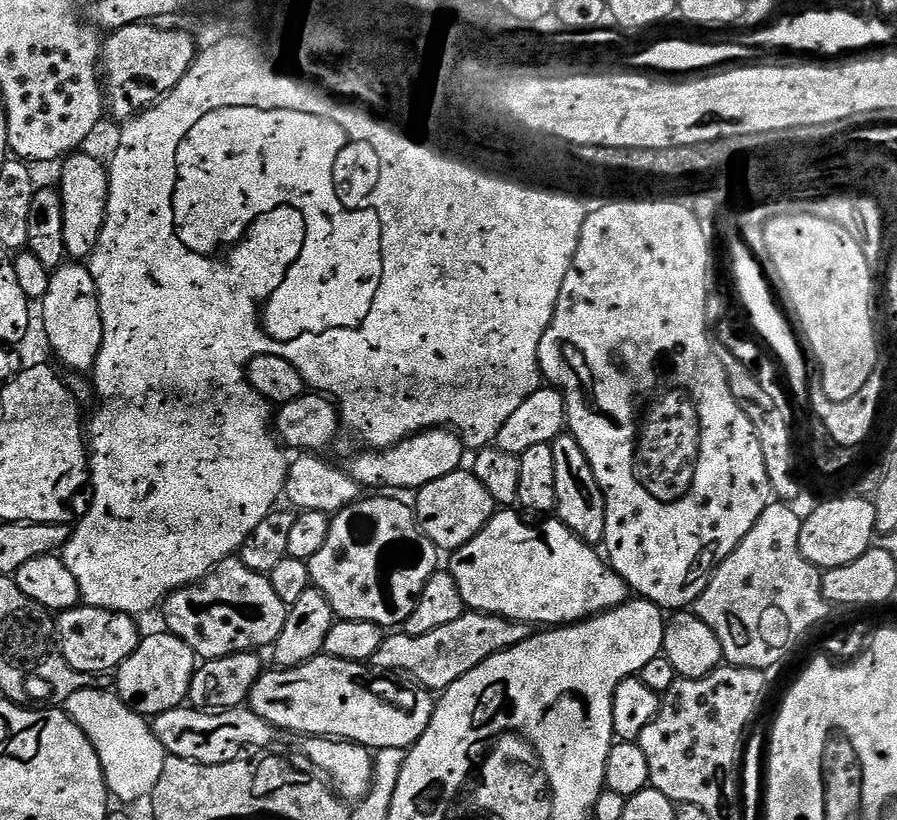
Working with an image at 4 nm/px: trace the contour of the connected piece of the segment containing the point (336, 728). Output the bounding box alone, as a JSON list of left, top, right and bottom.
[250,654,434,750]

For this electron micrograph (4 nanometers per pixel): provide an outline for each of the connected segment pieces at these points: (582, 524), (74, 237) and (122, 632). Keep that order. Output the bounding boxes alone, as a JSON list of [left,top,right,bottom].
[[552,434,606,546],[58,150,108,262],[55,606,142,674]]

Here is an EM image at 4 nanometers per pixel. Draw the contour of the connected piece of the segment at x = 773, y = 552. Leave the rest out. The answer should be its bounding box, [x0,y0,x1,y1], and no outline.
[698,502,830,670]

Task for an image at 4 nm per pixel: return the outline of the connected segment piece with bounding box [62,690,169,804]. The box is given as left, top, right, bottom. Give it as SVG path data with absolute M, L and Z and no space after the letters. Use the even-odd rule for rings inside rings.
M85 690L78 694L70 694L70 698L62 708L78 726L78 730L86 734L90 746L94 746L94 754L98 754L98 762L102 766L102 774L111 799L121 800L124 804L136 804L139 800L147 801L152 795L154 786L158 786L158 778L162 778L162 766L166 766L169 758L162 742L158 742L151 723L145 717L138 715L112 690Z

